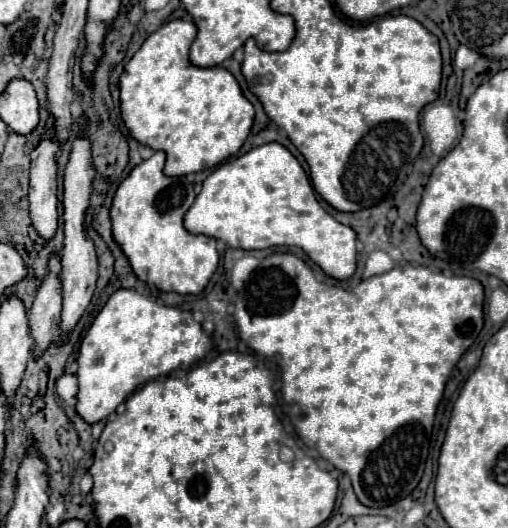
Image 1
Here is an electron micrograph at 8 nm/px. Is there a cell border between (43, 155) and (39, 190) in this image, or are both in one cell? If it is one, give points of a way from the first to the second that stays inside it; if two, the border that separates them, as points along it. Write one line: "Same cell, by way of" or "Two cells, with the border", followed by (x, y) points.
Same cell, by way of (43, 173)

